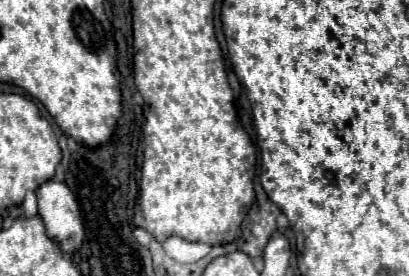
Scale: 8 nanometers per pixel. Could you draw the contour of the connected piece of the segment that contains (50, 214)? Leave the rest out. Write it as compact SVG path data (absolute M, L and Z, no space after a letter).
M46 181L36 191L38 213L46 225L46 233L60 249L70 255L80 249L84 241L84 225L78 203L66 183Z

